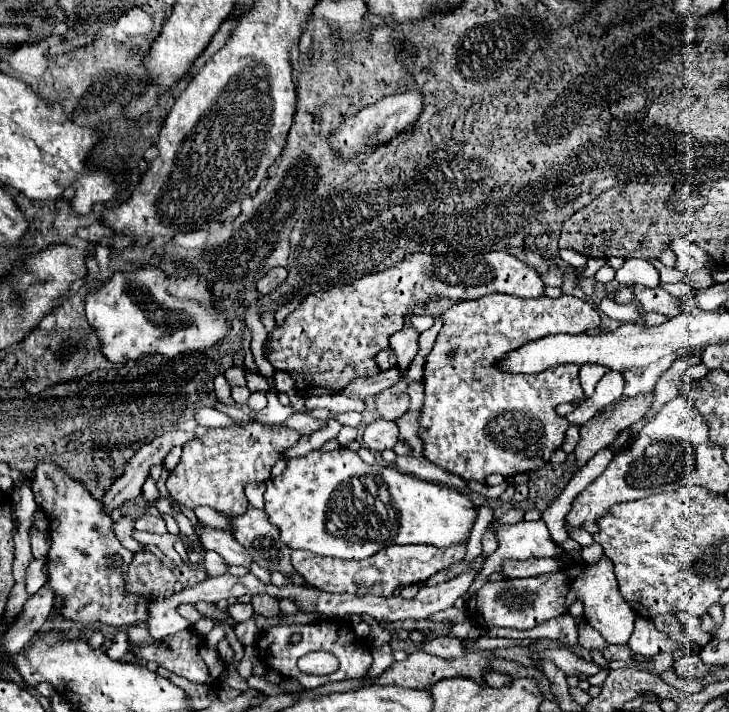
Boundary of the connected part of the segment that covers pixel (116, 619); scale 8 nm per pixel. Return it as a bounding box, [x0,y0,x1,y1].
[32,463,148,629]

